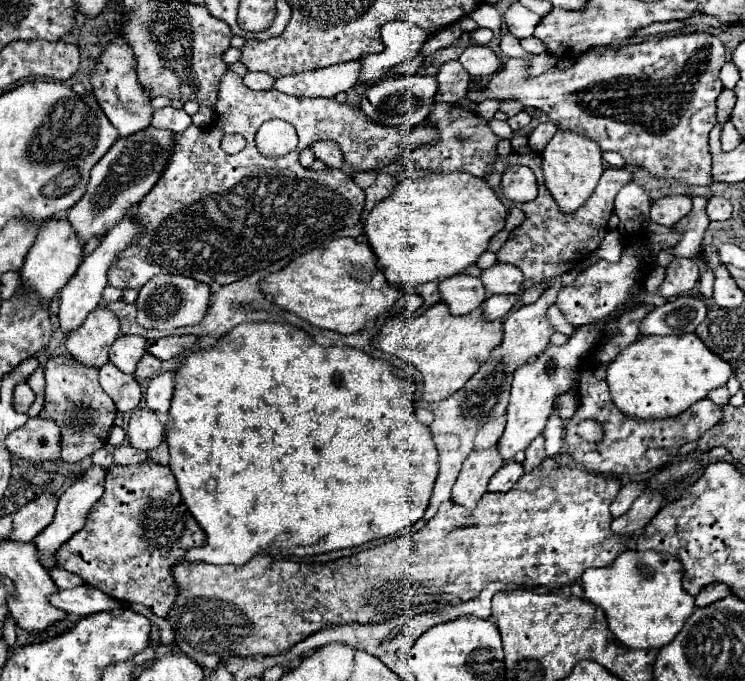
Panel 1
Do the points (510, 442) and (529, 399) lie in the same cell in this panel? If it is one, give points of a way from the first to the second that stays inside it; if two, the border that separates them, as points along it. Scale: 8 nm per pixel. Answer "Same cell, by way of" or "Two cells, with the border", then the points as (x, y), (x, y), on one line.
Same cell, by way of (521, 421)

